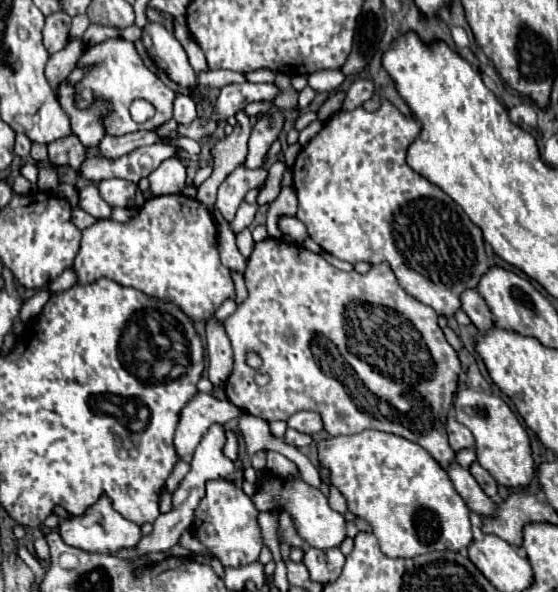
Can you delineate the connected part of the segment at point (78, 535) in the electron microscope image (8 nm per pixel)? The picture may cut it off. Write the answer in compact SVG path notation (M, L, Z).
M102 494L98 502L84 512L84 516L68 516L66 520L60 520L58 534L68 546L80 548L84 552L96 552L96 554L114 554L118 550L126 550L128 542L138 542L142 538L140 526L122 518L112 508L112 500L106 494Z

